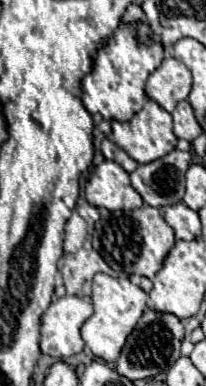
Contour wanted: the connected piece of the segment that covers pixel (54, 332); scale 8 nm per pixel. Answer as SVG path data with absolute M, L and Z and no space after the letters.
M75 295L51 301L41 315L41 351L53 359L69 359L83 351L81 325L93 313L93 305Z

